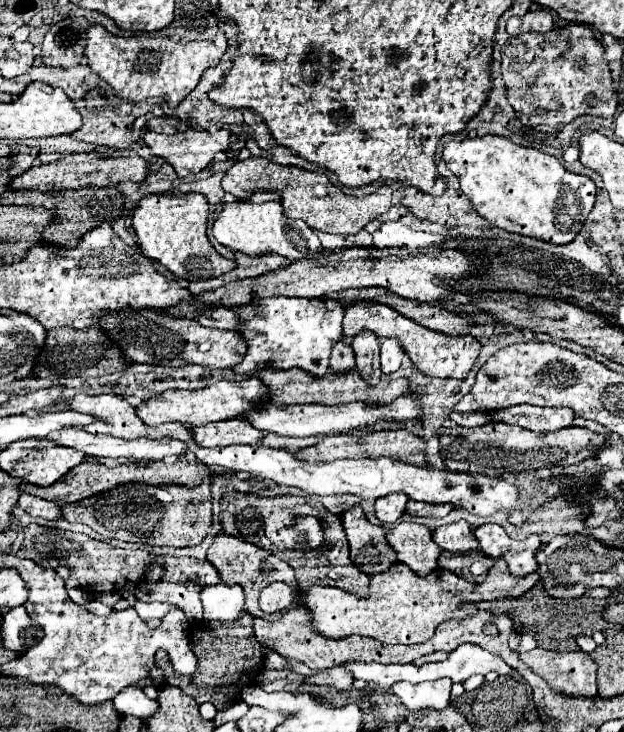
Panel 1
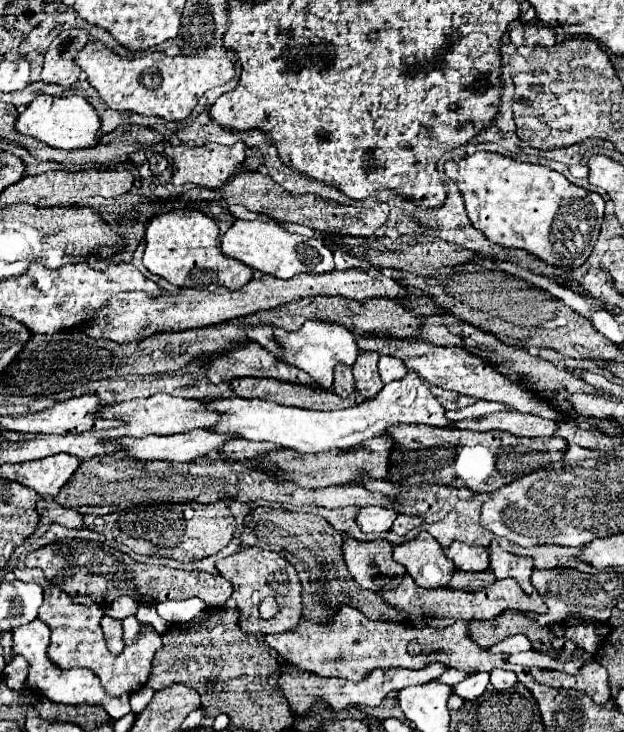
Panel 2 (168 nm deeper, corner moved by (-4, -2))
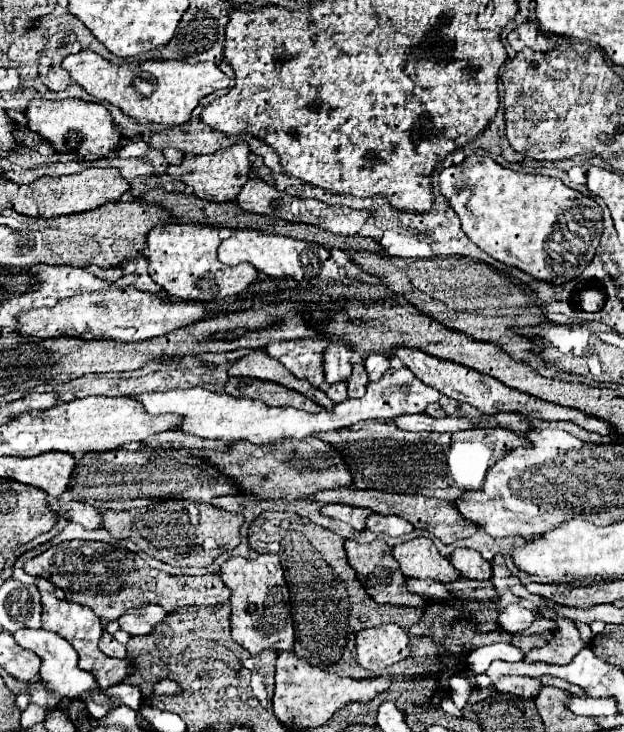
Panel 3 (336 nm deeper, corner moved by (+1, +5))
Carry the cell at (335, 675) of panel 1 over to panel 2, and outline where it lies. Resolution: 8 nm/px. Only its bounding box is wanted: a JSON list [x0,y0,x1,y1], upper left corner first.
[280,662,446,716]

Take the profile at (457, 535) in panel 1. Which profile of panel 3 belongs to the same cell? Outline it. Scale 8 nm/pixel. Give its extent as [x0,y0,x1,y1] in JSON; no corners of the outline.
[451,549,491,579]

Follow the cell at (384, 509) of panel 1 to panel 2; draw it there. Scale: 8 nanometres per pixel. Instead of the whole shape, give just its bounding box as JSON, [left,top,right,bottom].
[356,506,396,534]

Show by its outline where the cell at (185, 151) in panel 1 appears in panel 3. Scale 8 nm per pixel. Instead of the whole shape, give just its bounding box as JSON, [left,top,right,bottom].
[167,141,249,201]

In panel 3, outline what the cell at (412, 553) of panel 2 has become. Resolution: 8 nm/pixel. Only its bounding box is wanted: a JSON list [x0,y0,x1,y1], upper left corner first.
[393,537,459,583]

